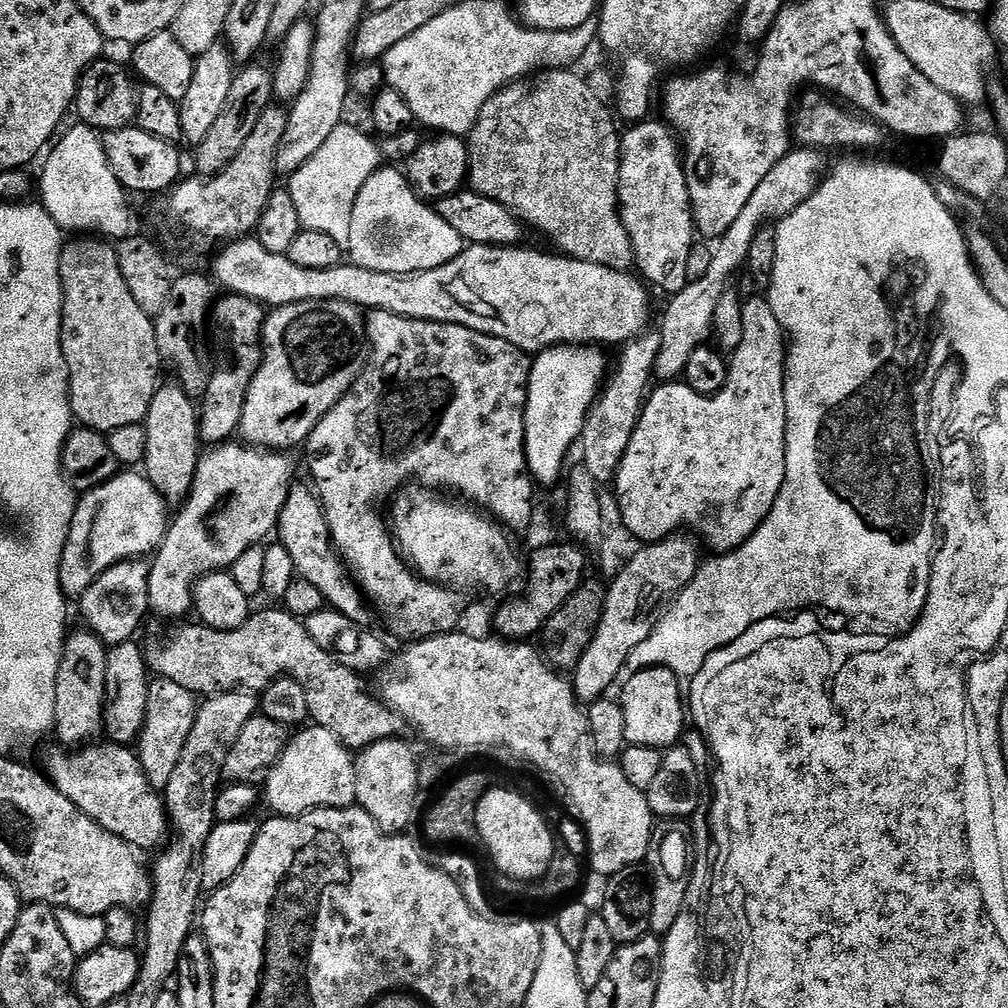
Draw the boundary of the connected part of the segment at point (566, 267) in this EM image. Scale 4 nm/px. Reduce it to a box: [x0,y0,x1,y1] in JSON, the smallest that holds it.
[214,238,652,354]

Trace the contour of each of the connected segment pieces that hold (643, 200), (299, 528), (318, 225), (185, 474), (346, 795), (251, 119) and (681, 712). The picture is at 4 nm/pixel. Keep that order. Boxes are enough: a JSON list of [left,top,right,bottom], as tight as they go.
[[620,119,697,294],[275,483,373,625],[286,122,382,249],[142,383,202,506],[266,726,356,816],[194,62,273,177],[618,668,686,750]]

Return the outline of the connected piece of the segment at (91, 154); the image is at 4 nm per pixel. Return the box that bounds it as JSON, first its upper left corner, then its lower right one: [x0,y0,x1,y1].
[38,124,141,242]

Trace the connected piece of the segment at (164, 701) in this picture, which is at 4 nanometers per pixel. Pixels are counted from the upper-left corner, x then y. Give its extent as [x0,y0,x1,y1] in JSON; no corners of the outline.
[138,678,197,790]

